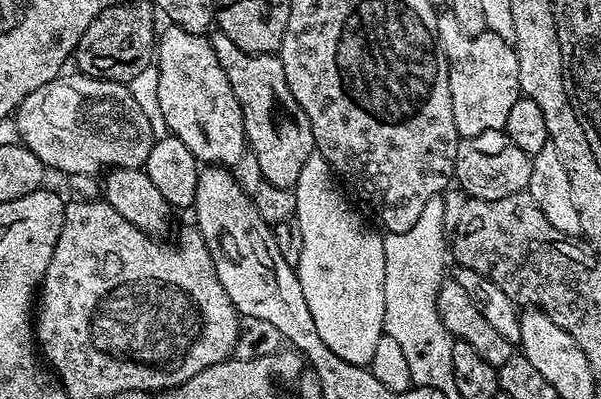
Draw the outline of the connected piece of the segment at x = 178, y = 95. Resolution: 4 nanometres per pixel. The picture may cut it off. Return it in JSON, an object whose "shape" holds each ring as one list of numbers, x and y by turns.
{"shape":[[172,24,166,25,166,30,162,29,159,34,159,41,155,46,155,71,157,70,157,106,161,109,161,118,169,125,168,133,174,138,183,140,183,144,187,144,187,148,191,148,191,152,201,164,216,164,226,168,236,167,236,162,240,160,244,154,247,154,247,139,245,136,245,121,243,120,243,112,239,100,235,96,235,92,231,88,231,84,227,80,227,72,221,67,219,56,213,50,212,41,208,37,192,34,183,29,181,26]]}

